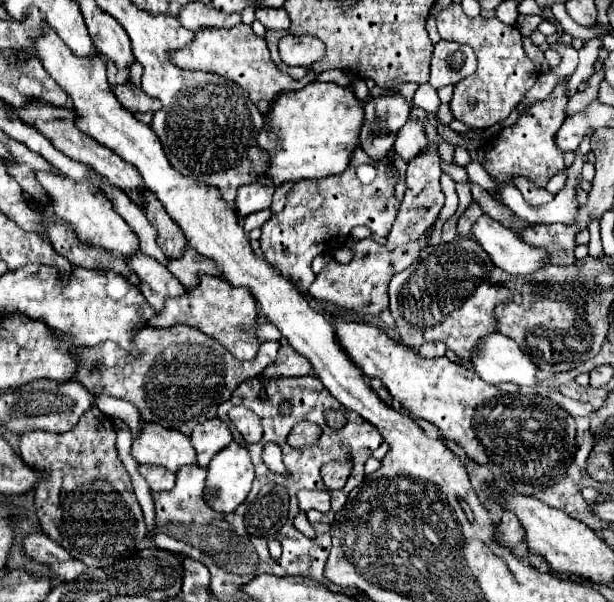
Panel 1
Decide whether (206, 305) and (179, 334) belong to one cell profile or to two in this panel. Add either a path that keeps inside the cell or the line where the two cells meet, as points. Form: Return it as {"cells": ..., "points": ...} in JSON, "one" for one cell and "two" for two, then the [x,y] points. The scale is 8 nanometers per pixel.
{"cells":"two","points":[[148,324],[160,328],[180,324],[190,325],[218,341],[233,357]]}

